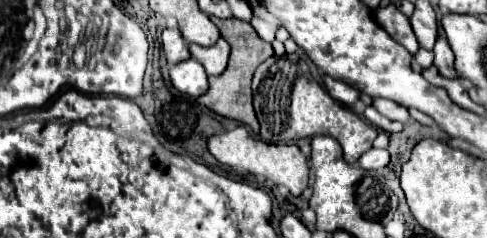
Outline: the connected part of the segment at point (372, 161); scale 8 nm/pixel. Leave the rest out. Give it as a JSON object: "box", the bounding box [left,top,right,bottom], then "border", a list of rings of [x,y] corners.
{"box":[359,149,389,169],"border":[[[369,149],[359,157],[359,165],[363,169],[383,169],[389,163],[389,151],[387,149]]]}

